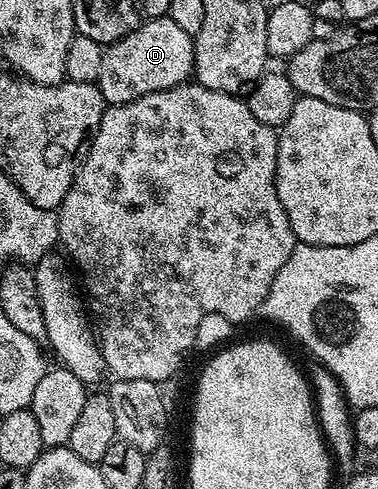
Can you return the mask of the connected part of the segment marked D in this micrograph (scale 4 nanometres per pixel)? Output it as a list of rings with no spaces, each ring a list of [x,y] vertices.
[[[169,16],[144,21],[129,35],[106,46],[101,59],[101,75],[97,82],[107,105],[129,103],[153,91],[172,89],[184,84],[195,68],[195,43],[193,38]]]

